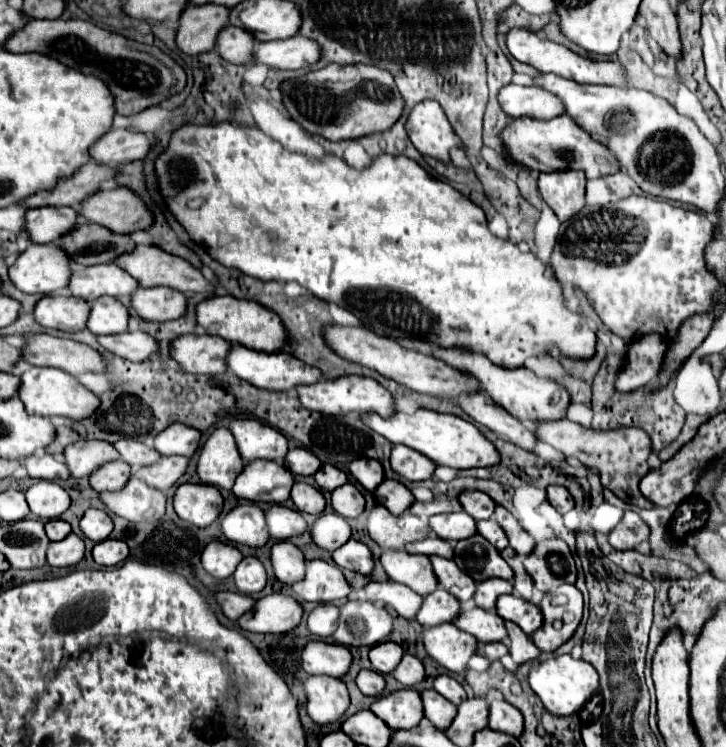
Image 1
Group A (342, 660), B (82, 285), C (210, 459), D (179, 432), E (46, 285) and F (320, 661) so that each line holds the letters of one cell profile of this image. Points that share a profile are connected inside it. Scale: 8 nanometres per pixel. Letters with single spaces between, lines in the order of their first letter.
A F
B
C
D
E

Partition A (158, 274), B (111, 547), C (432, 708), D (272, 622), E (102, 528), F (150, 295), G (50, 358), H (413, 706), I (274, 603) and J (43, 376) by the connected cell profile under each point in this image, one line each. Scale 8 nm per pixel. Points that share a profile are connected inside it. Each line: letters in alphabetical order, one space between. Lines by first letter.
A
B
C
D I
E
F
G
H
J

